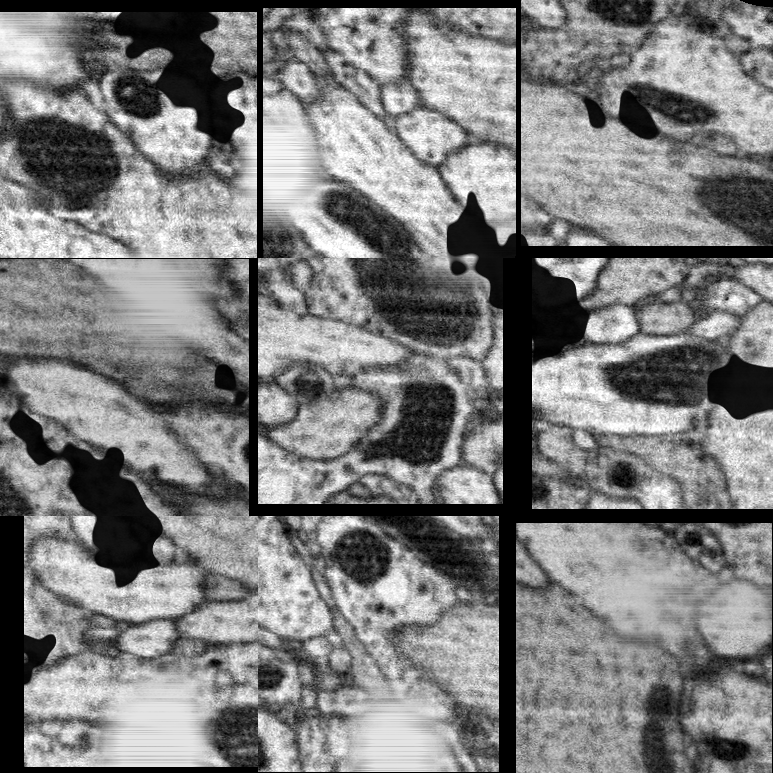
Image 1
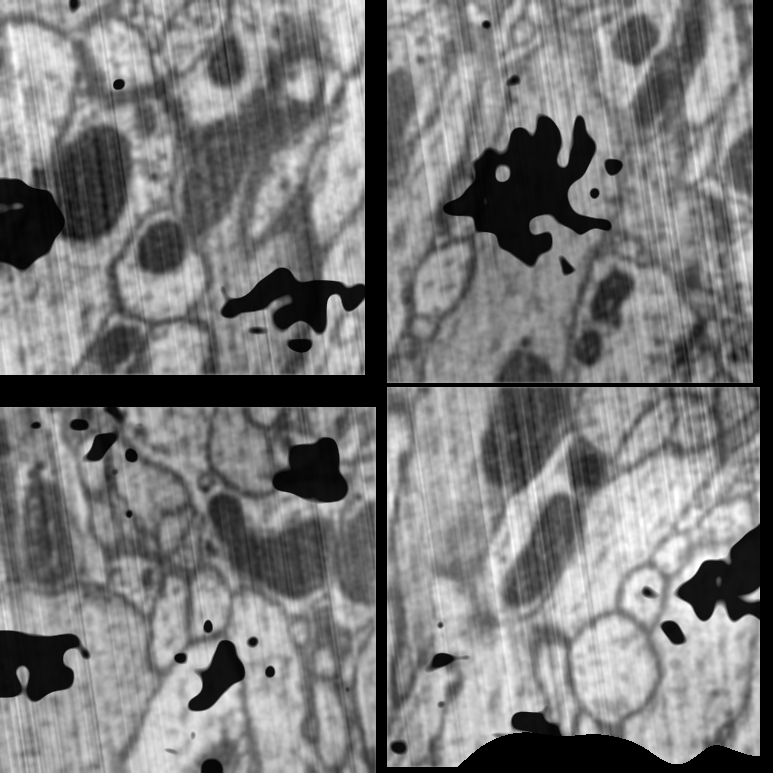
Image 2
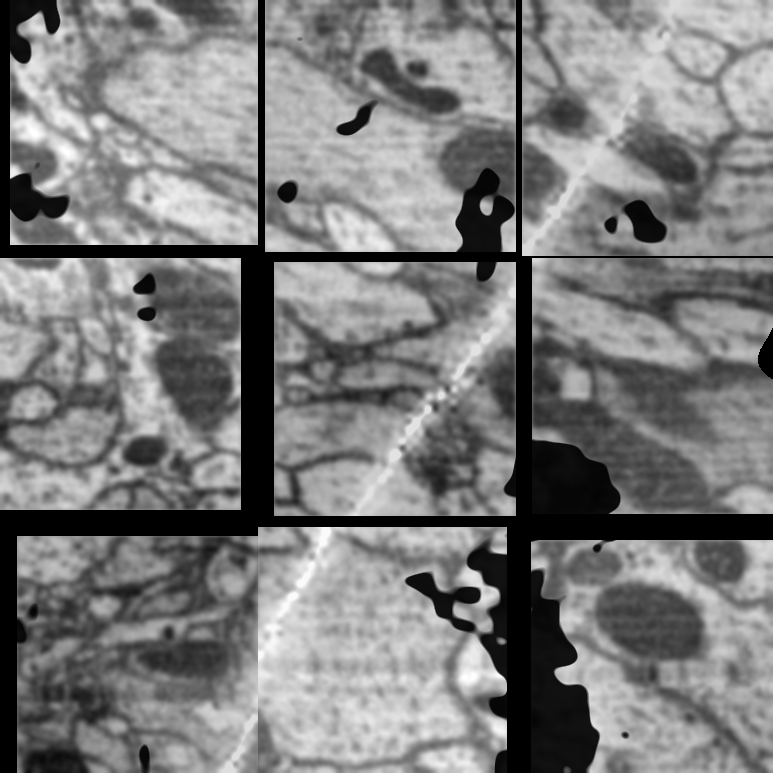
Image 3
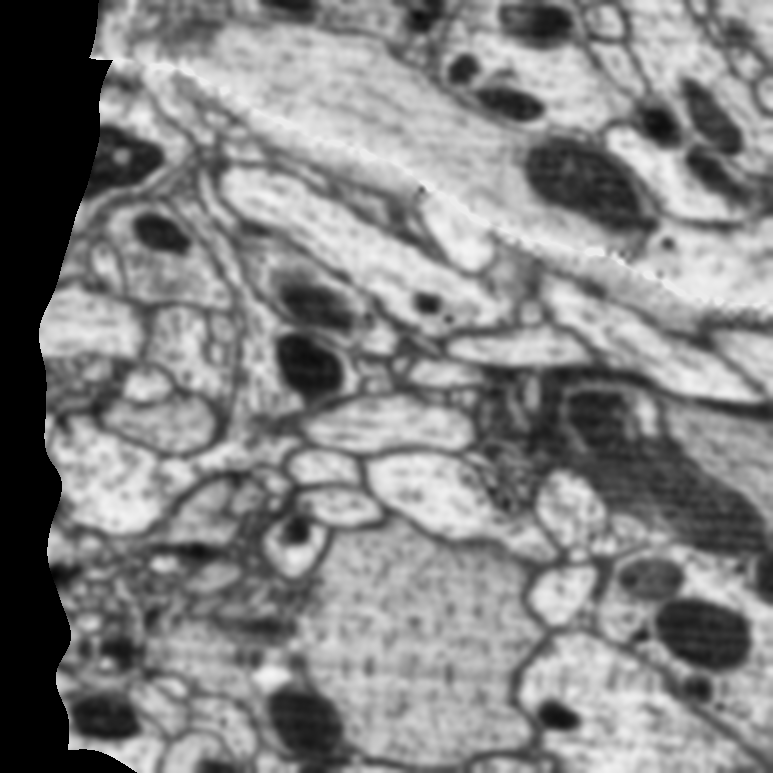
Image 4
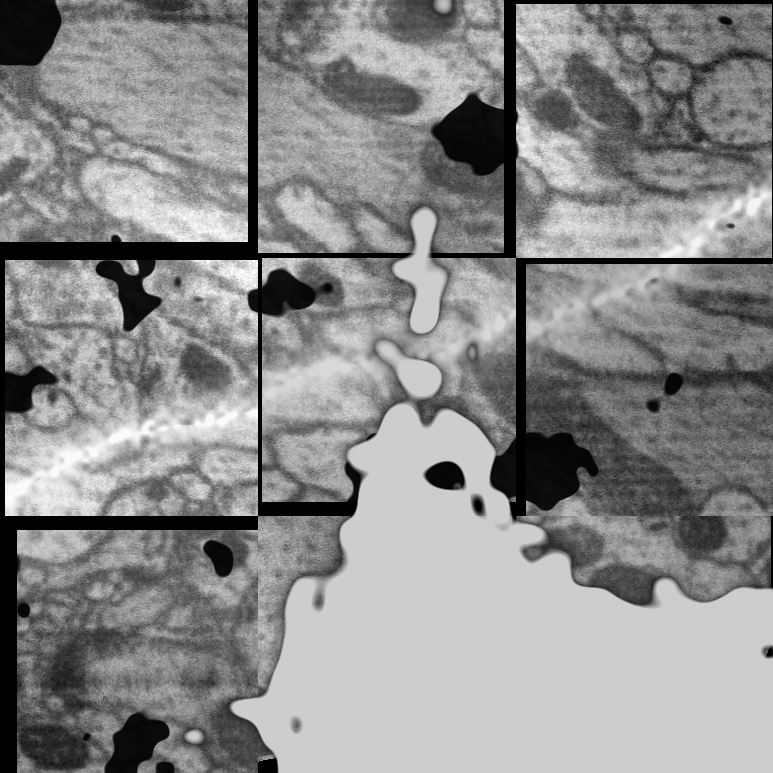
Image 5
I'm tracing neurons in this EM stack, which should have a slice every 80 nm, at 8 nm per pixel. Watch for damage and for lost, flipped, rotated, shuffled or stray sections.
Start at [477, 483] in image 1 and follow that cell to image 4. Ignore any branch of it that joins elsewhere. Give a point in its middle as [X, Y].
[312, 467]

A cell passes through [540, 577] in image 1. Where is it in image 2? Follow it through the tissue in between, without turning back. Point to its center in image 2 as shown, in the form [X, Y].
[168, 627]

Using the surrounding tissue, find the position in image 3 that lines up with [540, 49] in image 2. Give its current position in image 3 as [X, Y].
[145, 114]

